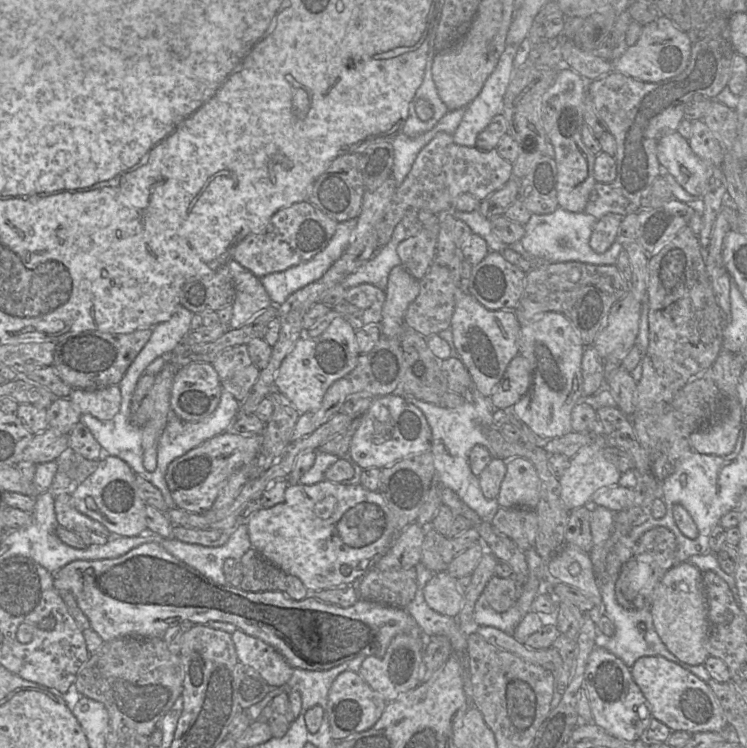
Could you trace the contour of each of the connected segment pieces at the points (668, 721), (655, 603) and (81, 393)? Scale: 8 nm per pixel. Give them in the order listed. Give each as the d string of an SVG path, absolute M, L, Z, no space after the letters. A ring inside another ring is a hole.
M662 656L640 657L630 672L647 700L652 717L672 732L720 732L730 727L717 697L707 683L678 664Z
M682 562L669 569L655 588L650 612L655 631L674 656L689 665L704 664L710 656L706 648L709 623L702 572L696 566Z
M117 385L95 390L72 389L68 399L82 414L111 420L120 410L121 392Z

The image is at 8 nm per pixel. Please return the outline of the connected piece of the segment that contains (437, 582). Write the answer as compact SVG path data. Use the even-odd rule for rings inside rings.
M446 572L434 573L423 589L428 606L449 617L457 617L463 606L462 586L458 578Z

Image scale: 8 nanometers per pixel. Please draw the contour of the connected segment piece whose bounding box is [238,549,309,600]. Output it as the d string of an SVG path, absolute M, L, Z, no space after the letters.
M255 549L248 550L240 563L243 578L238 589L246 592L277 591L293 600L308 597L309 590L298 577L287 574Z

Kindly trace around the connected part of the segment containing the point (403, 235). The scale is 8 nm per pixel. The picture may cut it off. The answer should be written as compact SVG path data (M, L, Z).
M399 223L392 234L391 240L383 249L375 257L345 277L341 284L349 289L359 284L369 283L385 291L390 271L395 266L401 265L397 247L407 238L407 229Z

